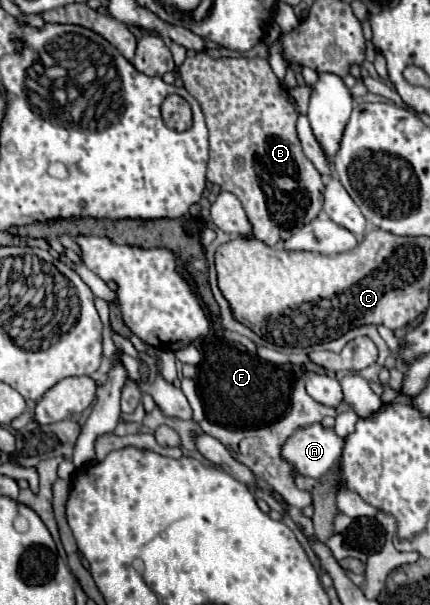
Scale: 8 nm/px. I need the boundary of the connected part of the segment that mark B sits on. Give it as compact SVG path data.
M197 52L177 68L181 80L203 108L209 128L211 158L207 180L239 198L253 228L253 236L277 246L291 232L319 216L323 180L303 154L295 132L297 110L281 90L265 58L211 58Z

